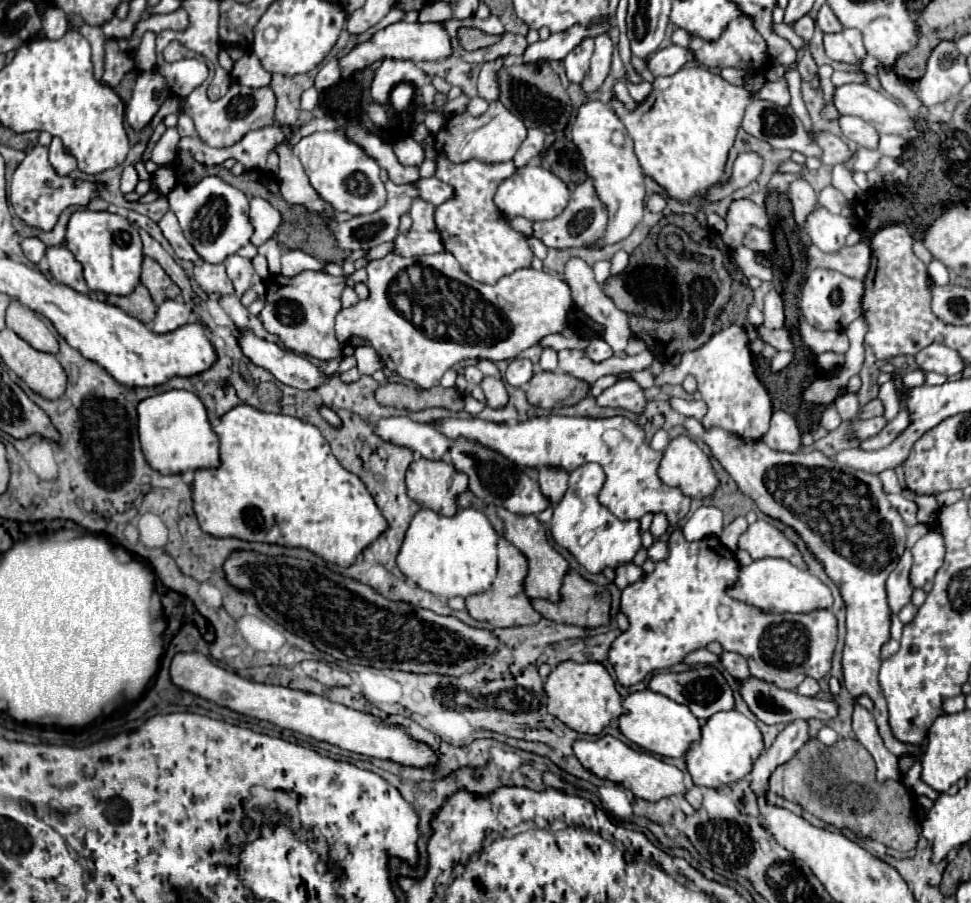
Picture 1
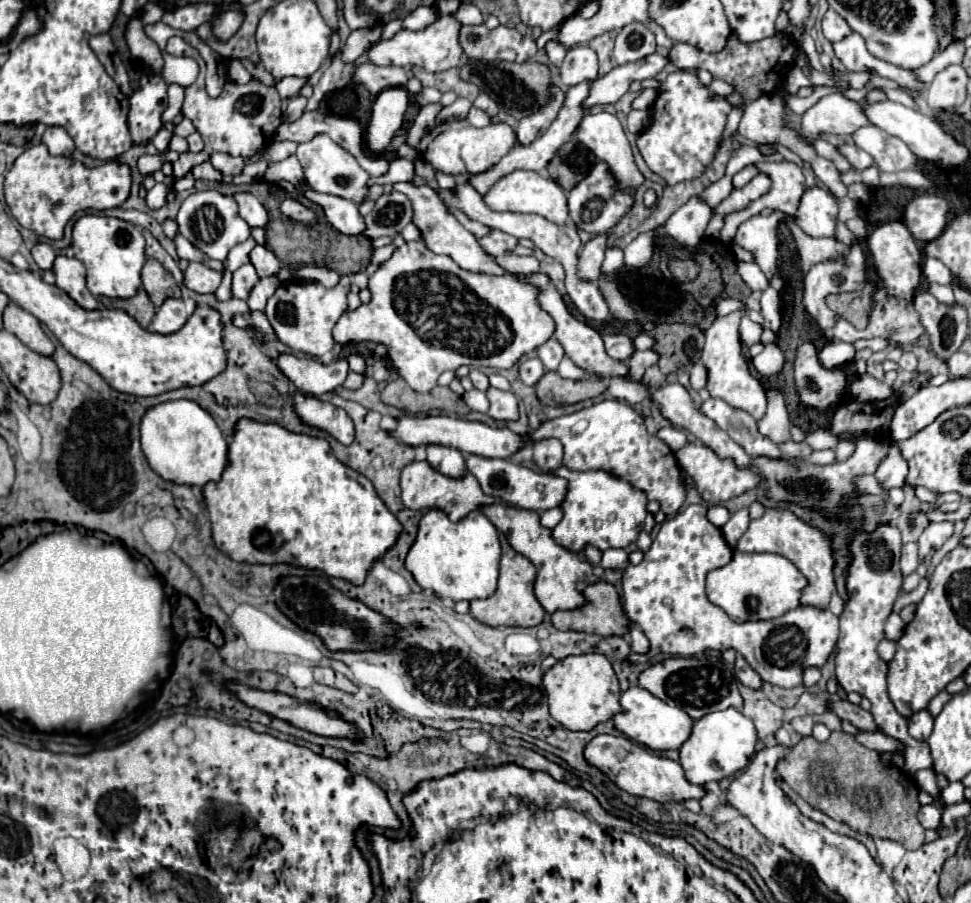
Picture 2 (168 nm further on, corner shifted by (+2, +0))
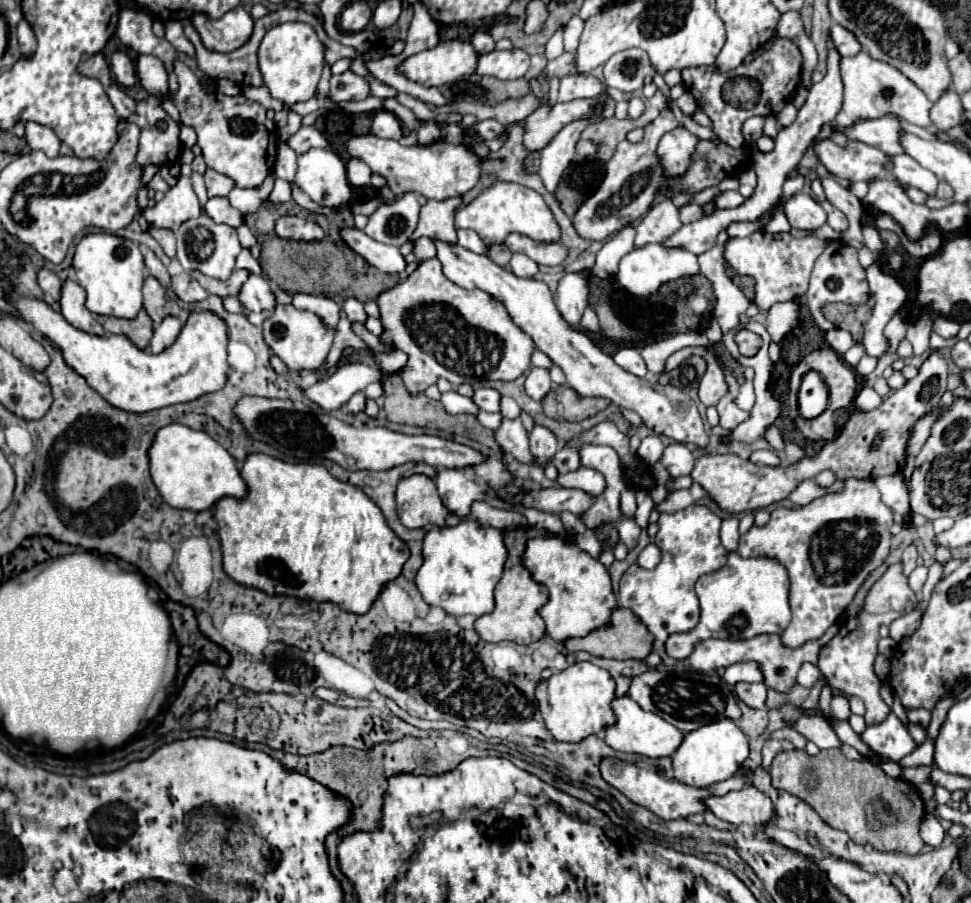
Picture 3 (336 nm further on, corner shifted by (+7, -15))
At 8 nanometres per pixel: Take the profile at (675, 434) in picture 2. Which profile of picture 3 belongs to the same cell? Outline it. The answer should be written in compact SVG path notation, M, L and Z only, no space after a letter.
M671 443L669 447L665 447L659 463L671 473L671 477L681 477L691 473L695 457L683 443Z

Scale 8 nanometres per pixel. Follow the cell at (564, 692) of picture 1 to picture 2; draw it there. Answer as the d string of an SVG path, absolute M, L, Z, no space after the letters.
M580 654L580 656L568 656L564 660L558 660L546 674L544 674L544 690L550 704L550 716L558 720L568 730L592 730L596 724L610 720L614 714L618 714L620 708L620 686L618 678L612 670L612 664L604 654Z

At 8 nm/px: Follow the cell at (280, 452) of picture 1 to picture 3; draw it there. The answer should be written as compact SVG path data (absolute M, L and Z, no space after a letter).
M249 453L245 457L245 463L241 467L241 477L245 479L247 483L247 495L243 499L235 499L235 497L223 497L219 499L215 505L213 505L213 517L219 525L217 529L217 535L219 535L219 541L221 541L221 551L223 551L223 571L233 579L237 581L239 585L245 585L245 587L255 587L255 589L261 589L269 595L291 595L291 597L299 597L299 599L313 599L313 601L331 601L331 603L337 603L343 611L349 611L349 613L367 613L369 607L373 605L375 597L379 595L379 591L383 589L383 585L387 581L393 581L399 573L401 573L401 567L405 565L405 561L409 559L409 549L407 545L395 537L395 533L391 531L391 527L385 523L383 519L383 513L381 509L355 485L351 483L343 483L339 479L335 479L323 465L319 463L287 463L287 461L281 461L281 459L275 459L271 455L265 455L265 453Z

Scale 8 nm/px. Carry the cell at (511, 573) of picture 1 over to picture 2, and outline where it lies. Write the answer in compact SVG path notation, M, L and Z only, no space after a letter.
M502 536L502 560L500 560L500 578L498 578L498 590L484 598L484 600L472 600L470 602L470 614L488 626L538 626L544 620L546 610L534 596L534 580L536 580L536 568L534 564L520 556L508 540Z

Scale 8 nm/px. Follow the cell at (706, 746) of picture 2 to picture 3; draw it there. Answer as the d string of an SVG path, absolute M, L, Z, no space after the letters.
M721 719L685 735L681 747L673 753L673 775L683 785L709 787L729 779L731 775L737 775L747 757L749 757L747 735L731 719Z

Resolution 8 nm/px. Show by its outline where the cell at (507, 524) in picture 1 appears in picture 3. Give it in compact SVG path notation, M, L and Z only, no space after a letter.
M535 537L527 541L523 551L523 567L537 583L543 583L549 591L549 601L539 609L541 619L547 625L547 635L559 643L567 637L583 637L593 629L607 625L613 607L617 607L611 591L611 579L599 559L593 559L577 545L567 545L555 537Z

